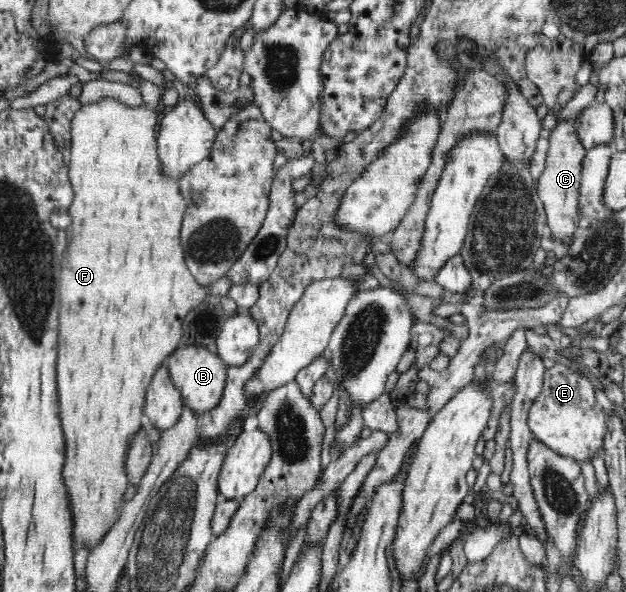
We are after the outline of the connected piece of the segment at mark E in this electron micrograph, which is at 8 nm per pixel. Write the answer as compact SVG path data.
M566 365L546 369L543 389L530 407L527 424L533 437L562 457L571 457L582 464L603 449L608 417L596 401L595 388L589 379L573 373Z

